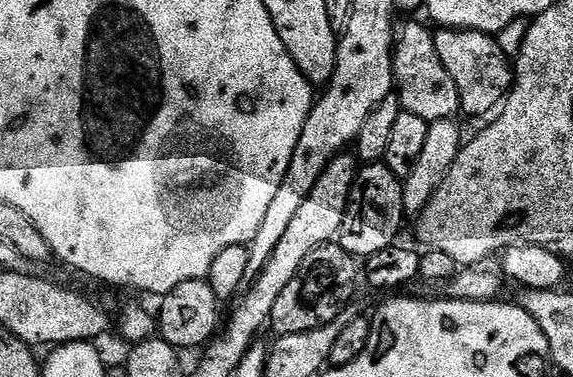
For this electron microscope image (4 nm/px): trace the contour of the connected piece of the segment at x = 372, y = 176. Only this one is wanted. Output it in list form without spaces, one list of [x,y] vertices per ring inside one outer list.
[[[368,163],[360,166],[357,177],[353,181],[351,200],[345,213],[345,221],[341,225],[337,242],[345,253],[354,255],[356,260],[365,261],[373,253],[381,253],[381,249],[396,246],[399,230],[403,227],[405,212],[403,209],[403,180],[398,179],[386,163]]]

